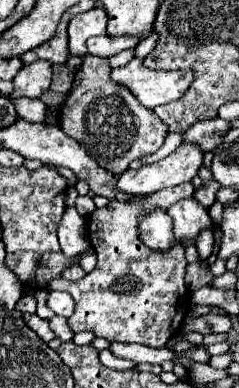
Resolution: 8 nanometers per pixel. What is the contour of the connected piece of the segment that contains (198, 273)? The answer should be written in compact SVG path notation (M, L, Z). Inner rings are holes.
M188 264L186 266L186 286L190 290L196 290L200 286L210 286L212 284L212 272L208 268L202 268L200 264Z

